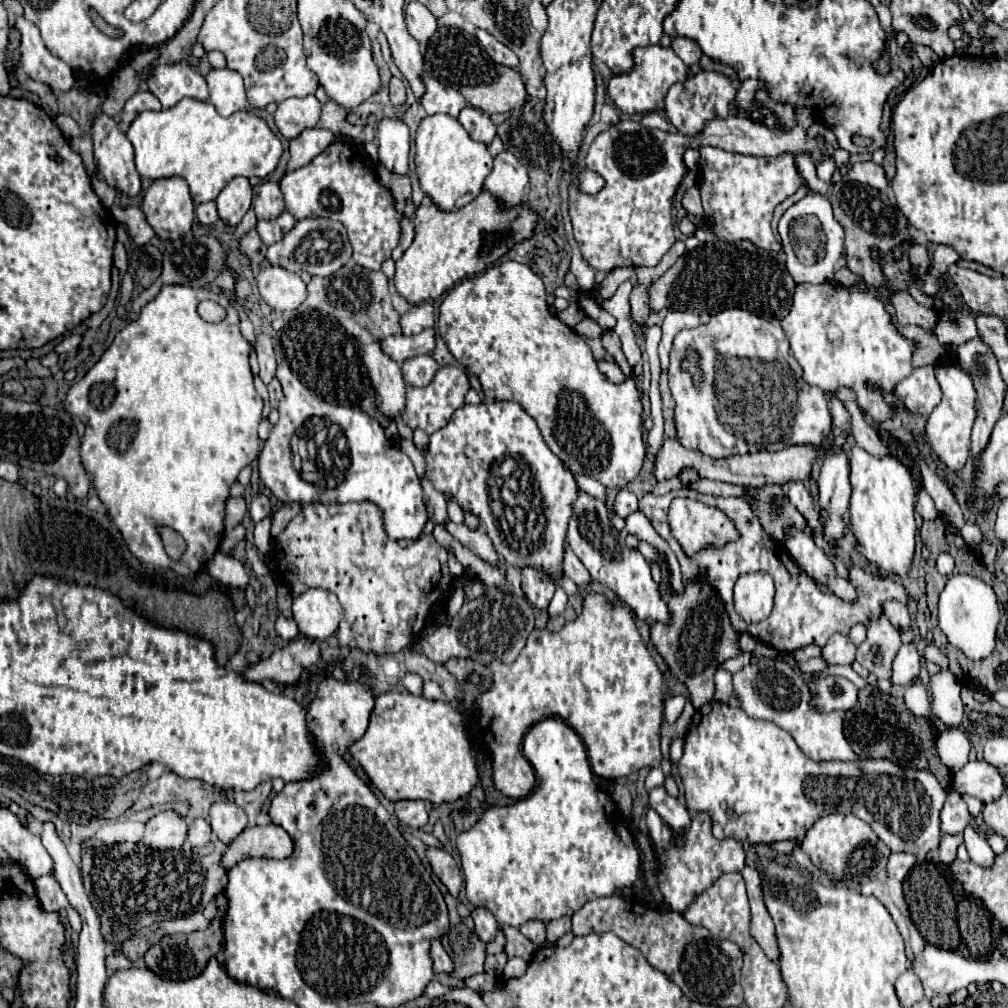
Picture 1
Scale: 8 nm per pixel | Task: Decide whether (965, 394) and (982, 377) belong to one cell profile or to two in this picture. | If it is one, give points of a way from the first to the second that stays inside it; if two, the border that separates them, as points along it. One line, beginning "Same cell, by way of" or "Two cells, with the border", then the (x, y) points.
Two cells, with the border (953, 360), (957, 361), (961, 370), (971, 377), (976, 392), (976, 418), (971, 434), (971, 458)

